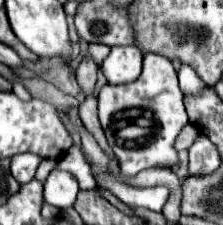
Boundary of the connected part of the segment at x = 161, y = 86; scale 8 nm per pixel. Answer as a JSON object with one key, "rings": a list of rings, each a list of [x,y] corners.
{"rings":[[[145,54],[143,72],[137,80],[121,86],[103,86],[99,92],[99,120],[125,176],[135,176],[155,166],[171,168],[177,162],[175,138],[189,122],[171,60],[161,54]]]}

